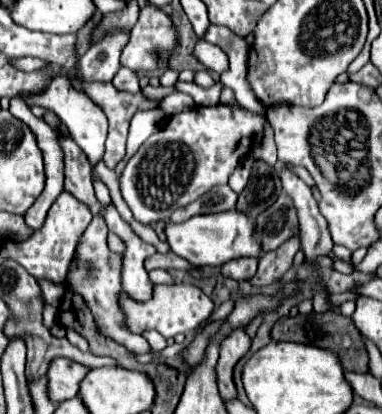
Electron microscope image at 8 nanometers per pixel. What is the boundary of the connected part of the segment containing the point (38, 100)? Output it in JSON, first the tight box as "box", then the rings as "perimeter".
{"box":[23,75,107,165],"perimeter":[[[57,75],[53,77],[53,83],[49,85],[49,89],[41,95],[33,95],[33,97],[23,97],[25,103],[29,105],[39,105],[45,109],[53,109],[57,113],[57,117],[67,125],[73,141],[87,153],[91,165],[95,165],[103,153],[105,153],[105,137],[107,137],[107,117],[101,111],[101,107],[97,103],[93,103],[85,91],[77,89],[73,85],[73,81],[69,81],[69,77],[65,75]]]}

